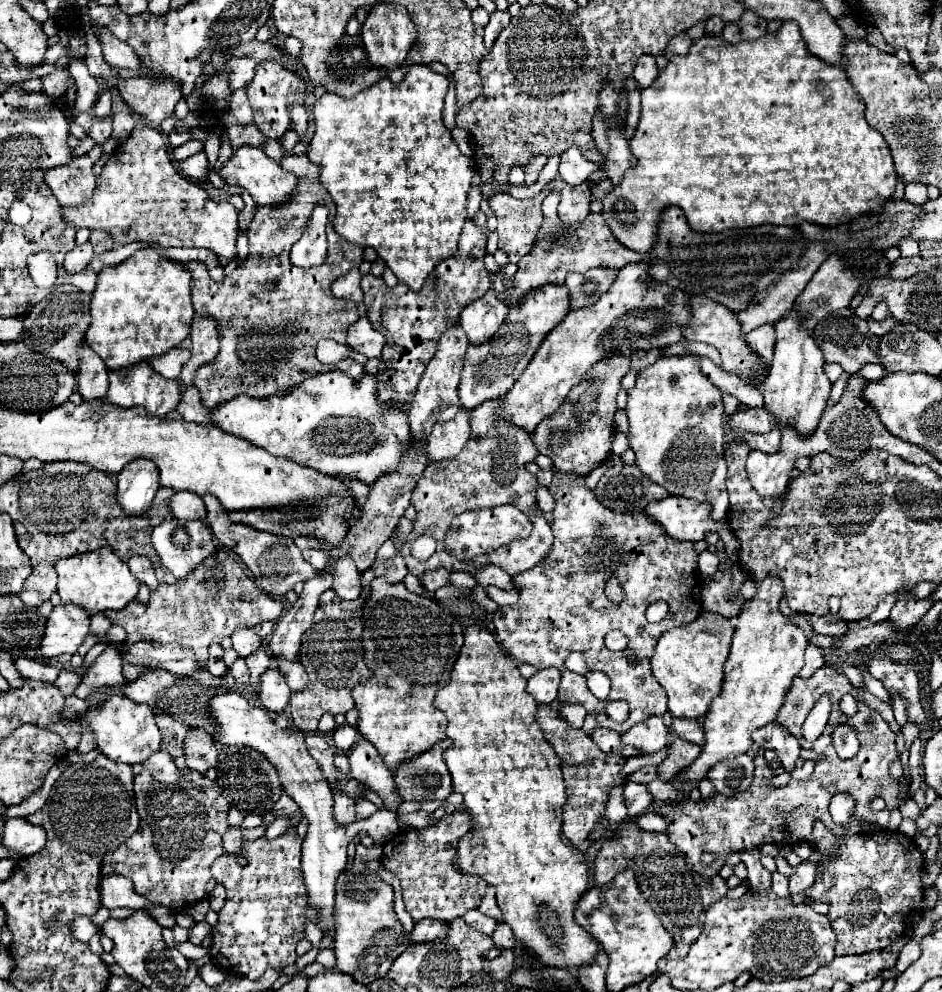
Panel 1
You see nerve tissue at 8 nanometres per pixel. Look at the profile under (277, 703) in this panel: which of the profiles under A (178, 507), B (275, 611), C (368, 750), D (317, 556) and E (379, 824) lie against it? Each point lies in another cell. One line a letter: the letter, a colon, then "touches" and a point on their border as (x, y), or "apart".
A: apart
B: apart
C: apart
D: apart
E: touches (266, 709)

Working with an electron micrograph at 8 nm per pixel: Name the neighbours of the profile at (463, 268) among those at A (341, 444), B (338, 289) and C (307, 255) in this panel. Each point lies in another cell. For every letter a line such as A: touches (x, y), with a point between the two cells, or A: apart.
A: touches (375, 392)
B: touches (361, 288)
C: apart

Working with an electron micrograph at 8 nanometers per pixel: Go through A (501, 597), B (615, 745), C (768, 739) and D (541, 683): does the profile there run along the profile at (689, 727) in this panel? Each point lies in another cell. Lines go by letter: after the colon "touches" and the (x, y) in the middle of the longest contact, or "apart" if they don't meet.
A: apart
B: apart
C: apart
D: apart

